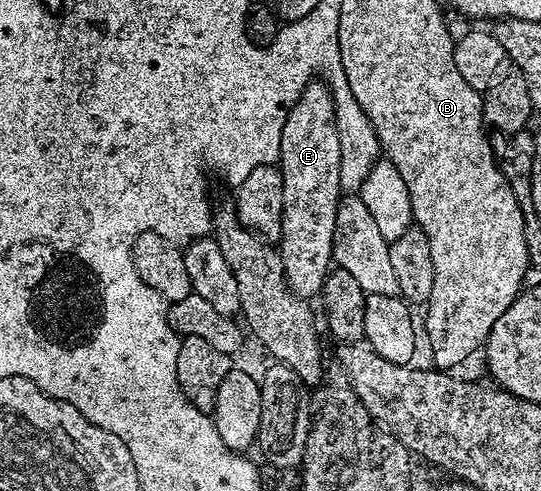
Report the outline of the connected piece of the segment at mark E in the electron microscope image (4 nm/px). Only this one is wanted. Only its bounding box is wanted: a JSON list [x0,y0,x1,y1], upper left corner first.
[279,79,342,299]

